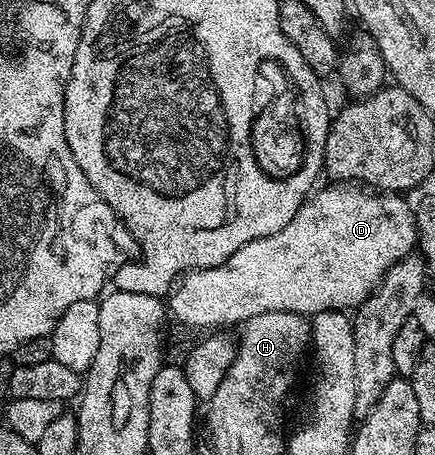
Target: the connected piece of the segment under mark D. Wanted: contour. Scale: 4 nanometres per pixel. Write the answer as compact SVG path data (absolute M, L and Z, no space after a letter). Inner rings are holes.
M346 180L330 185L334 186L326 186L322 191L319 189L307 198L296 216L292 216L280 232L236 248L236 252L232 252L232 256L219 266L189 271L168 294L168 310L173 321L175 318L186 326L230 328L226 326L233 322L247 322L252 316L260 316L264 312L287 310L293 314L313 316L325 310L346 312L361 306L399 260L411 257L419 241L415 207L406 203L402 199L405 197L398 192L375 192L365 185L351 184Z

